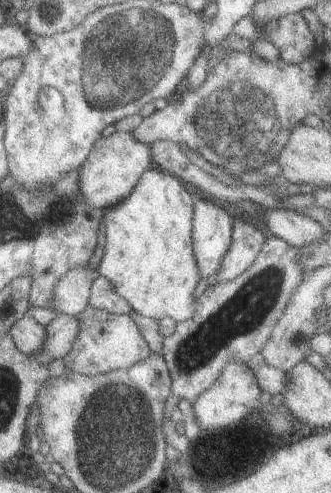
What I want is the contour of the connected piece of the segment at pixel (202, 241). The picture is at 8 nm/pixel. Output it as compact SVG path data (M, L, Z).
M195 199L191 220L191 249L200 278L214 274L231 239L234 218L214 201Z

